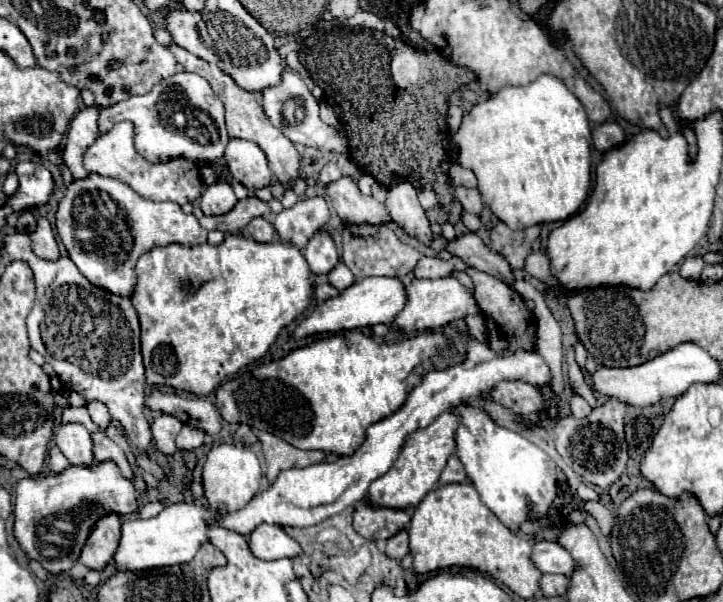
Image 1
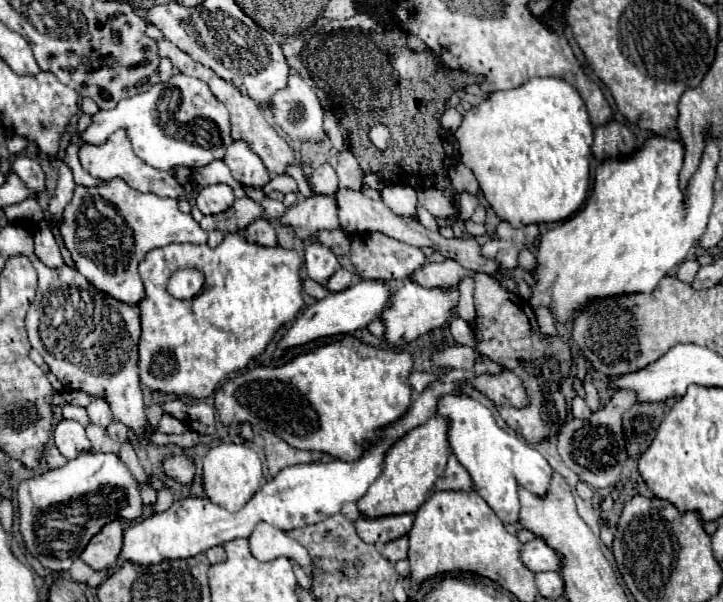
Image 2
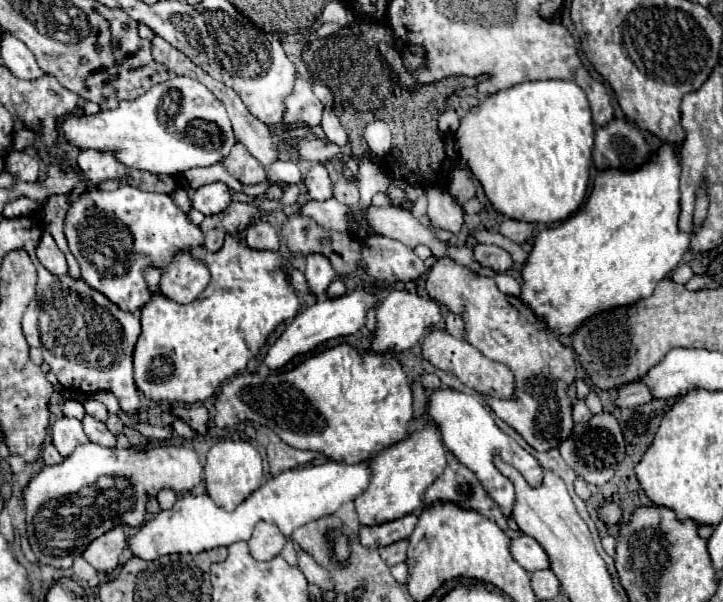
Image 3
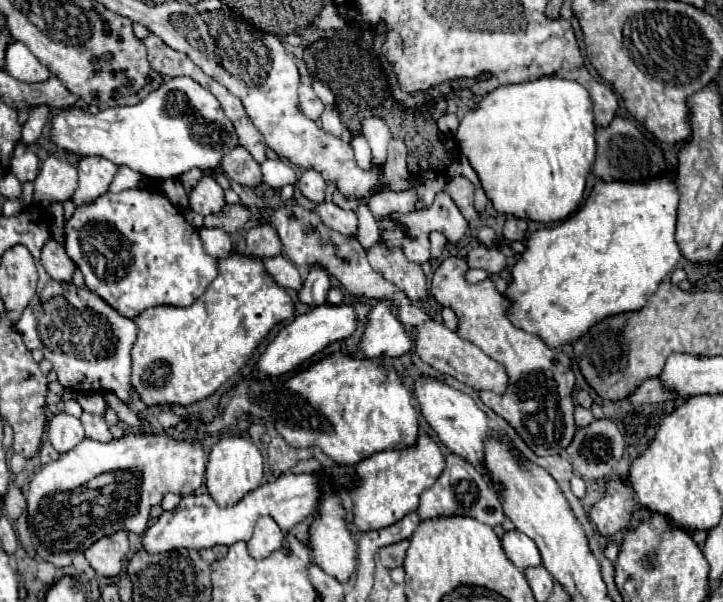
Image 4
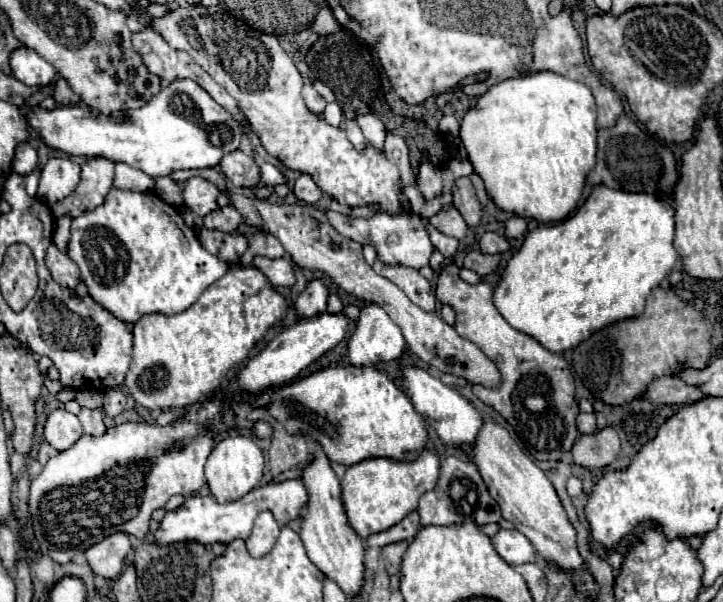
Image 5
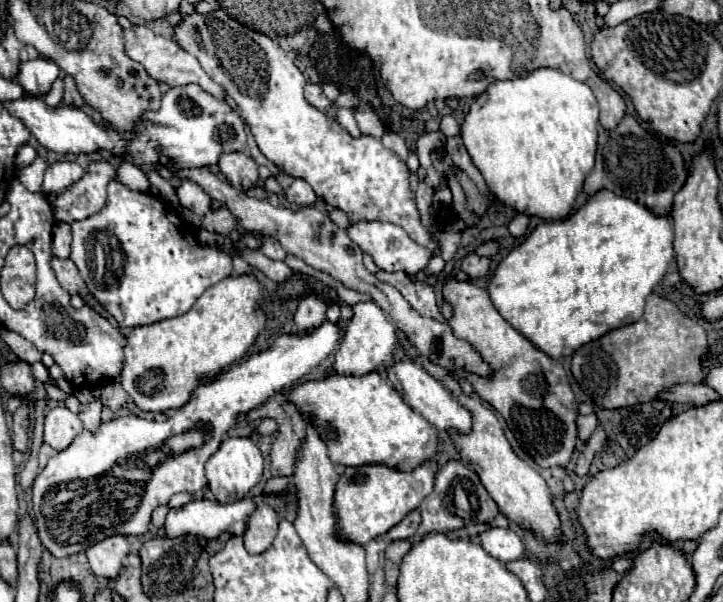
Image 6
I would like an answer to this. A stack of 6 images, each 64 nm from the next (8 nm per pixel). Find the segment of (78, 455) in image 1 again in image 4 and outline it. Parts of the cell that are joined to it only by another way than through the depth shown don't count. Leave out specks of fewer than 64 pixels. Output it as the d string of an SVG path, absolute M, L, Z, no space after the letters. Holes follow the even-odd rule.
M60 412L48 422L48 440L60 454L72 450L84 438L86 436L84 436L82 422L74 416L68 416L68 414Z

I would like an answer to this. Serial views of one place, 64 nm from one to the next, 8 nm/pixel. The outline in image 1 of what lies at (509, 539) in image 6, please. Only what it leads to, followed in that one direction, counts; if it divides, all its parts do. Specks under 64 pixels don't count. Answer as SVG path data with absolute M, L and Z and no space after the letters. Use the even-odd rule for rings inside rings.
M534 542L532 560L538 570L564 576L570 576L578 568L578 562L572 558L572 554L558 542Z

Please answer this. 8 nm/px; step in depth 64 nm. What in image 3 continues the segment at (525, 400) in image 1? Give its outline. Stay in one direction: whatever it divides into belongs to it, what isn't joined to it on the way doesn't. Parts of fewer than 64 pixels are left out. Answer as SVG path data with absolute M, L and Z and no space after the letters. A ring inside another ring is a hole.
M432 330L426 334L424 344L422 344L422 356L436 368L454 374L456 378L460 378L466 386L474 388L476 392L480 392L482 396L494 396L494 398L502 398L502 400L512 400L516 396L514 390L514 374L508 366L488 360L486 356L482 356L472 344L458 340L454 336L450 336L448 332L440 332L440 330Z

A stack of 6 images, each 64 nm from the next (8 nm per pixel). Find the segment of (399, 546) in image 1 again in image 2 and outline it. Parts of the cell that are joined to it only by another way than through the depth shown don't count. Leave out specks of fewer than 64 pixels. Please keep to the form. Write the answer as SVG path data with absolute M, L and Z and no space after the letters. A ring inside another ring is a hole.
M400 536L392 542L388 542L384 546L384 552L382 552L382 556L388 558L390 562L398 562L398 560L406 558L406 554L408 554L408 538L406 536Z

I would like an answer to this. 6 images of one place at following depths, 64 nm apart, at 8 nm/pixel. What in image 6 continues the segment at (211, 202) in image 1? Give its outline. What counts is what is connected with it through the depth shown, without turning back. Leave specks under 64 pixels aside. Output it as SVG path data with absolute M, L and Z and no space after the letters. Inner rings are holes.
M184 180L182 186L176 190L180 204L196 214L206 214L212 208L212 198L208 196L208 192L204 192L196 182L192 180Z

